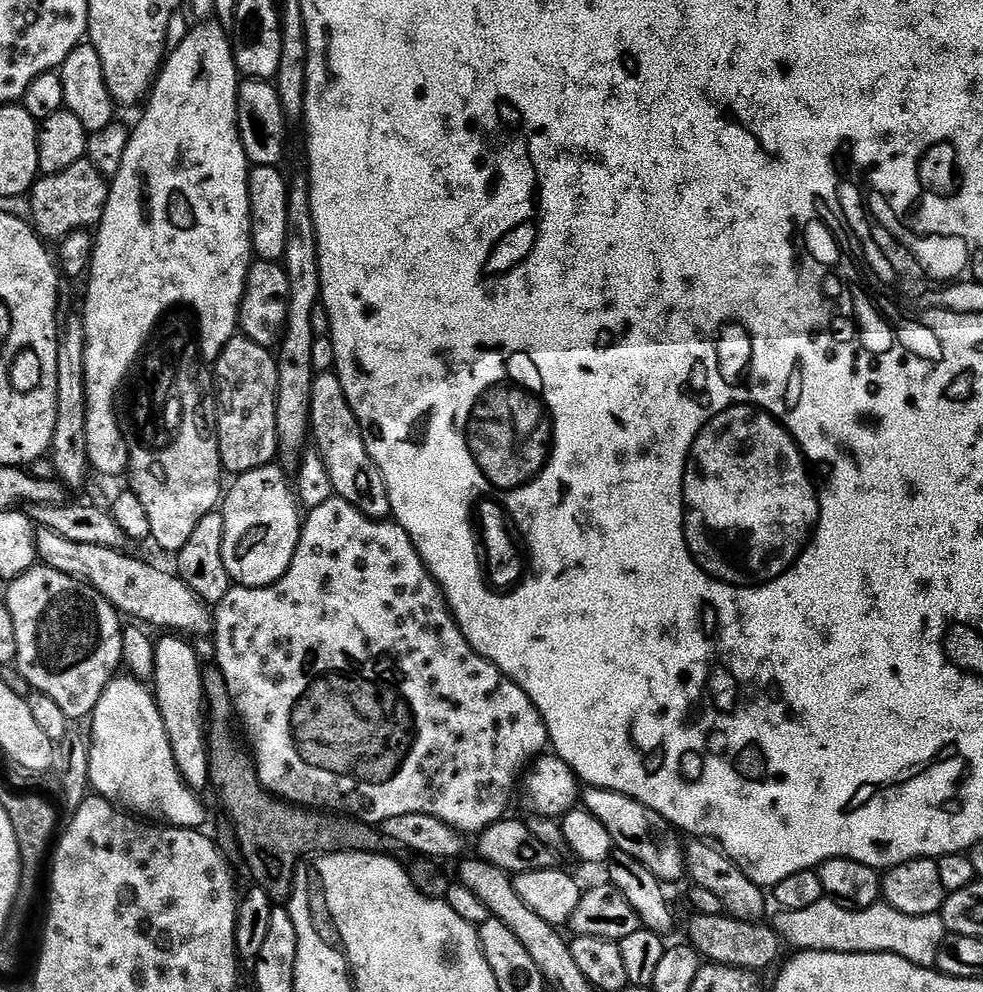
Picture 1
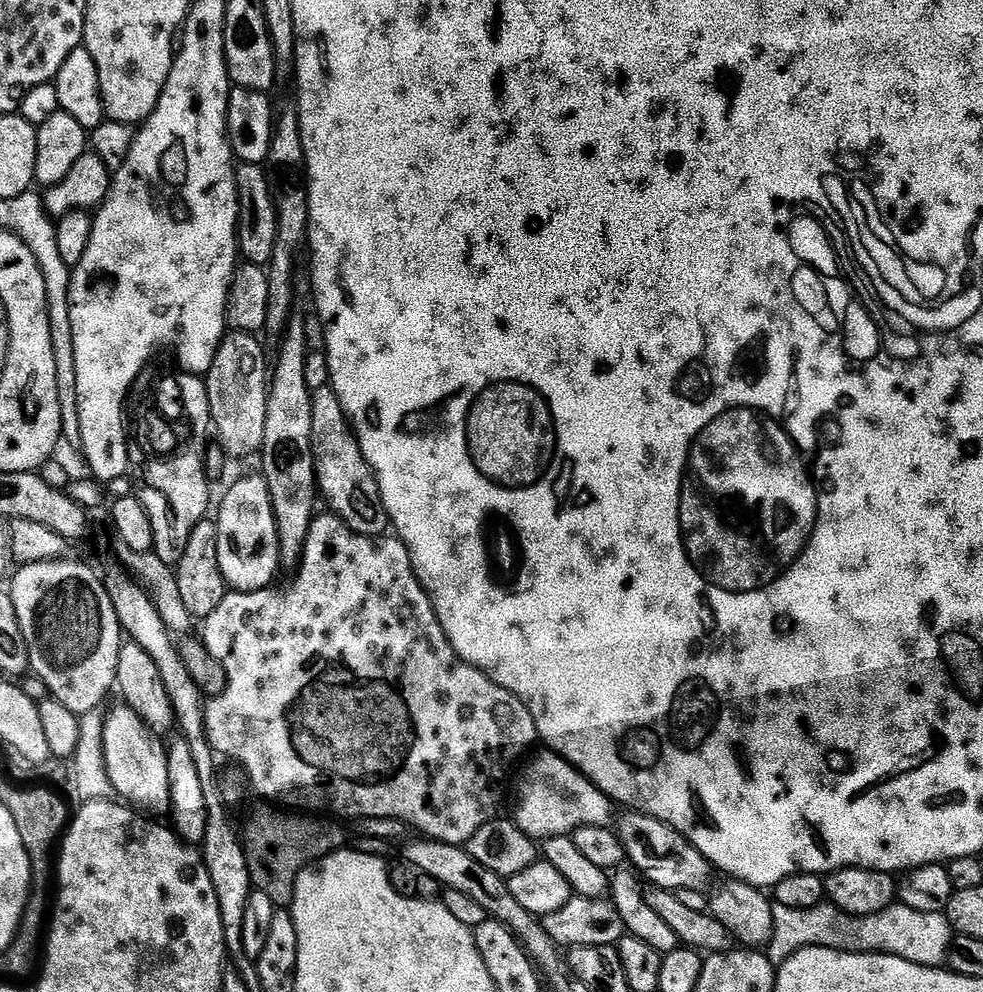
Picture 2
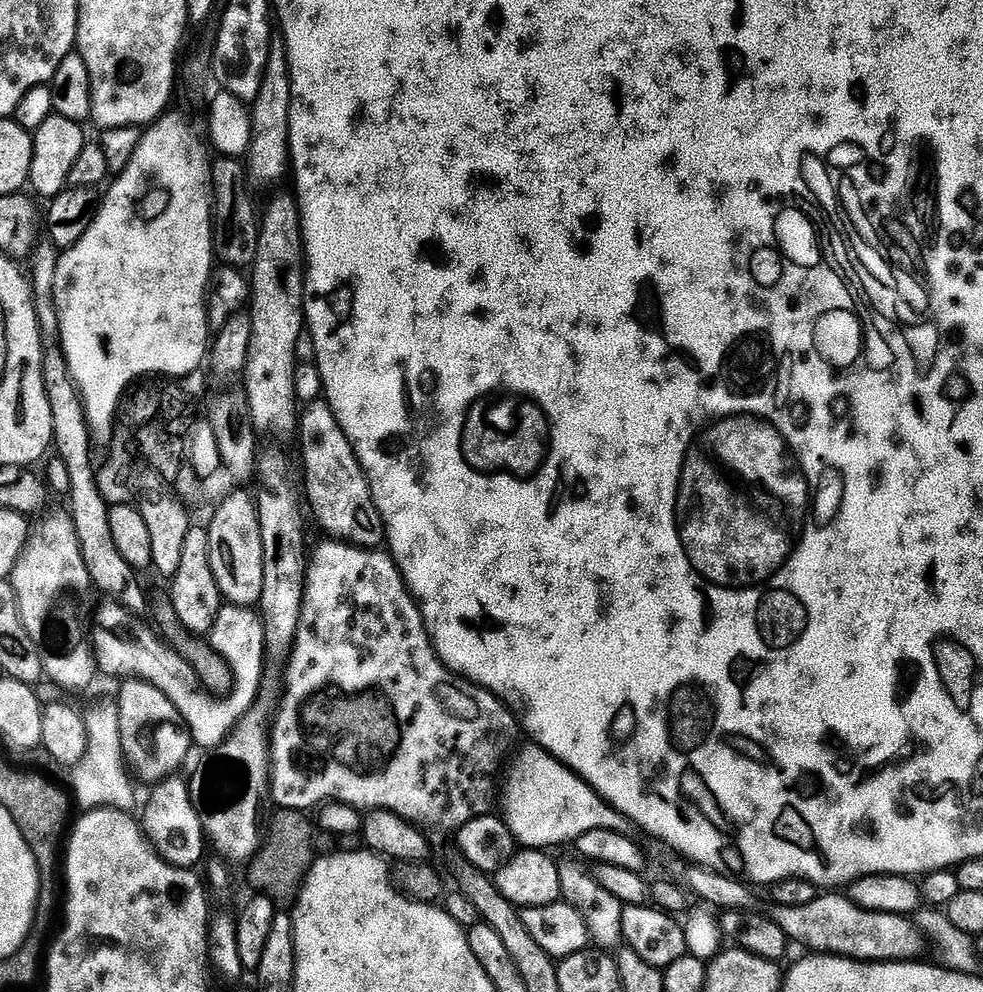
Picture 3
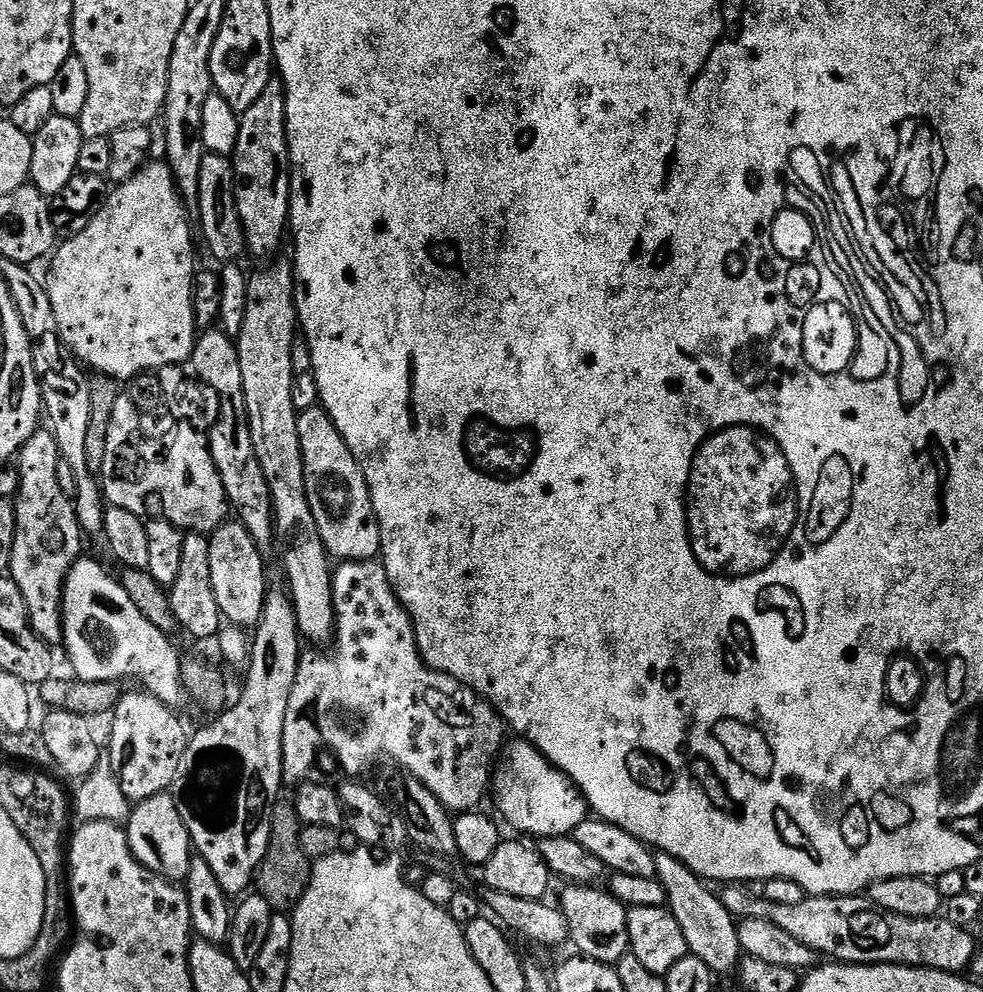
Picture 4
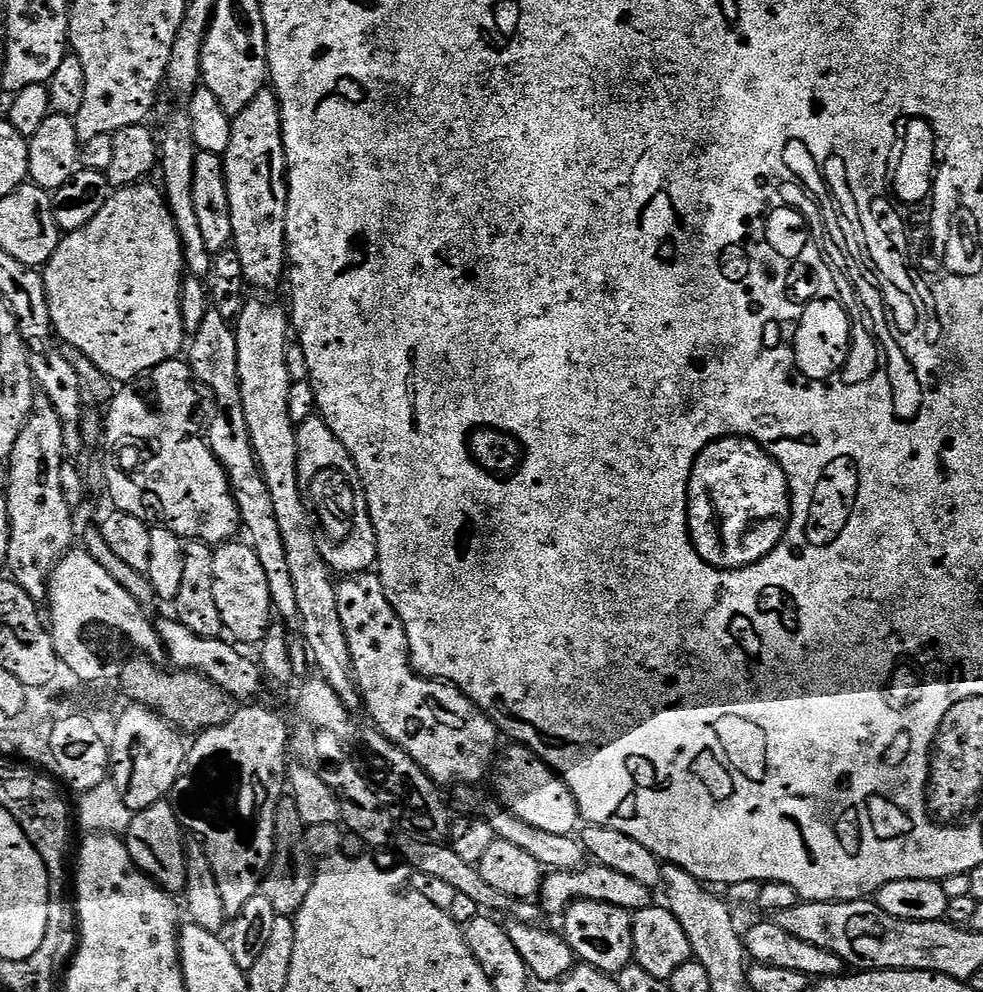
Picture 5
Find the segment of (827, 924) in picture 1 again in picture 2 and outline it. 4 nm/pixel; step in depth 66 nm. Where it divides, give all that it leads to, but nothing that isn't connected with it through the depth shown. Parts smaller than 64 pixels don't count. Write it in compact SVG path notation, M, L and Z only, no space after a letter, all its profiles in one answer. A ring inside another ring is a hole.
M830 902L805 912L773 903L772 942L767 945L766 955L773 964L779 966L803 948L833 948L839 952L897 956L918 966L939 968L947 961L953 939L952 924L944 912L923 913L901 902L869 916L851 916Z

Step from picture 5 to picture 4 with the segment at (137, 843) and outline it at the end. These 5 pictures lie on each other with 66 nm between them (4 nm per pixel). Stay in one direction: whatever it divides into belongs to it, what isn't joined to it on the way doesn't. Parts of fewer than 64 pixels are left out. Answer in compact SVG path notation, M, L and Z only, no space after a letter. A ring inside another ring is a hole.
M171 791L159 792L139 801L126 821L128 841L140 863L149 865L154 872L163 873L169 880L180 882L187 877L188 865L192 863L194 845L188 832L188 821L182 811L182 804L172 797Z

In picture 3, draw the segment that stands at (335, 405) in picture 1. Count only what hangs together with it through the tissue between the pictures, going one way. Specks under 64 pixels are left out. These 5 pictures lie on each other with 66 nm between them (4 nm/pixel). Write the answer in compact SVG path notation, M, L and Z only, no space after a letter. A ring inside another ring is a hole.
M323 398L315 400L299 413L298 454L303 465L303 493L308 494L308 504L317 522L328 531L327 535L355 544L357 548L379 549L386 540L384 523L378 514L378 506L372 500L368 476L362 470L342 426L338 426L334 410Z

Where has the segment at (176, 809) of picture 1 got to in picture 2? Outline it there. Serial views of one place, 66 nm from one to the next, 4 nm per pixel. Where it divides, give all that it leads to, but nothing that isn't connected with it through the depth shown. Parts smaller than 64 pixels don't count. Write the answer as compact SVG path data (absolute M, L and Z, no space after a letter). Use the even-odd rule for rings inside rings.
M121 706L107 713L104 721L104 761L115 793L141 809L149 808L144 809L149 813L167 813L172 803L168 754L165 745L160 745L155 739L159 740L133 708Z

